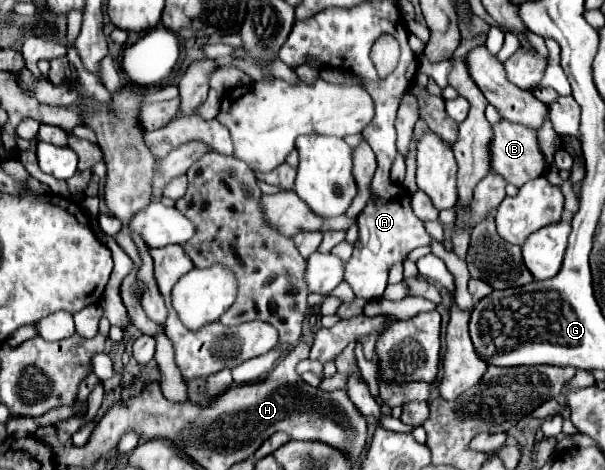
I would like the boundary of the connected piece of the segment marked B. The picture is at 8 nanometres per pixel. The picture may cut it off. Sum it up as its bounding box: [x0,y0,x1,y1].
[488,118,546,188]

